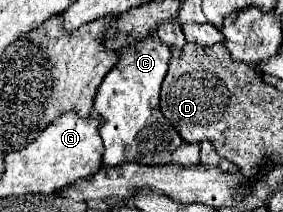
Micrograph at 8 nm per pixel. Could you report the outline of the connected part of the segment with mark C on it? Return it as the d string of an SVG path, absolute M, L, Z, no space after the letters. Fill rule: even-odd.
M147 36L133 46L119 50L121 60L103 78L95 94L93 110L103 118L101 138L105 144L105 166L117 166L123 162L135 164L171 164L171 154L177 146L185 144L181 134L163 116L159 106L161 82L167 74L167 62L171 58L169 48L161 46L157 36Z

